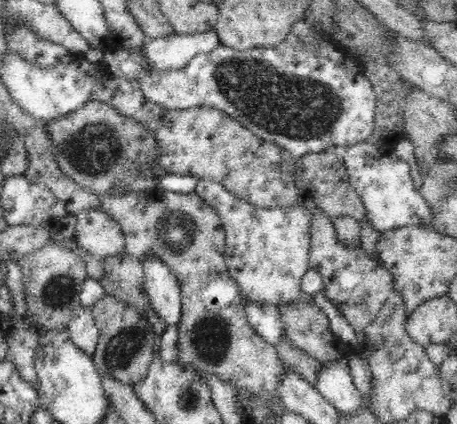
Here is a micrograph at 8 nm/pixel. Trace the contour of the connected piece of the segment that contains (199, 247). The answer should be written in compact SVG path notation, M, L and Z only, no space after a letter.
M161 187L155 190L153 201L139 197L137 193L123 196L100 195L101 210L108 213L121 226L125 240L125 252L143 259L147 254L157 256L167 264L179 280L181 288L181 321L176 325L179 335L177 360L185 371L197 374L212 373L233 388L248 389L259 401L280 401L277 385L287 367L279 357L276 347L266 343L249 325L246 318L246 300L241 296L237 282L229 275L225 261L226 233L223 222L213 207L196 193L174 193Z

